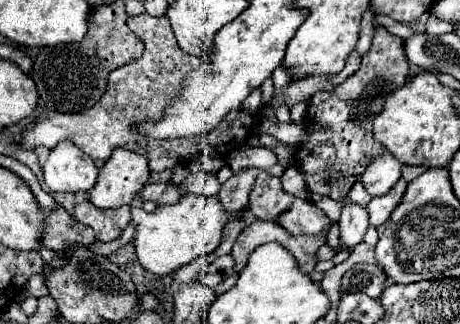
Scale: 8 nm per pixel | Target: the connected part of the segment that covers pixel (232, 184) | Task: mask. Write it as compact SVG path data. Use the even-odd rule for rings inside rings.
M249 168L249 170L243 170L243 172L237 172L235 176L231 176L223 186L221 186L221 192L217 194L219 202L223 204L223 208L229 212L229 214L235 214L235 212L243 212L243 208L247 208L247 202L249 202L249 192L251 192L251 186L257 178L261 170L257 168Z

